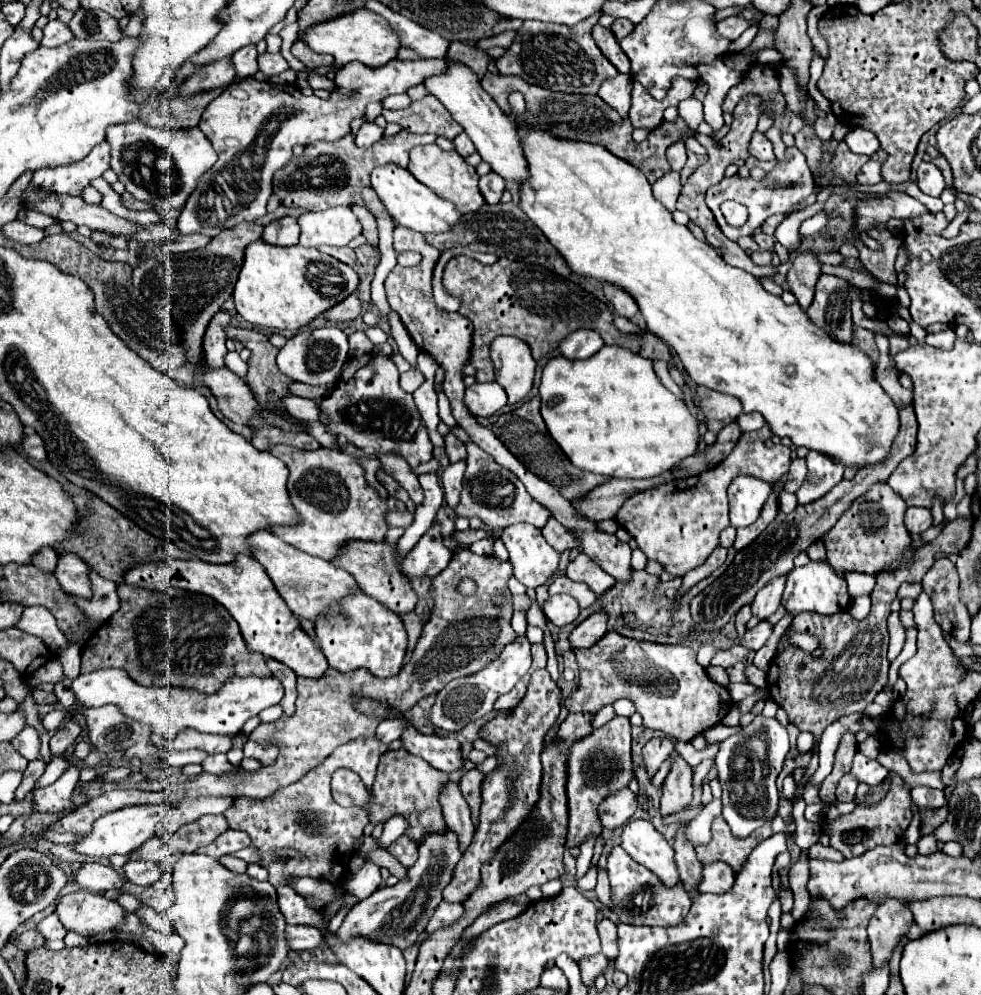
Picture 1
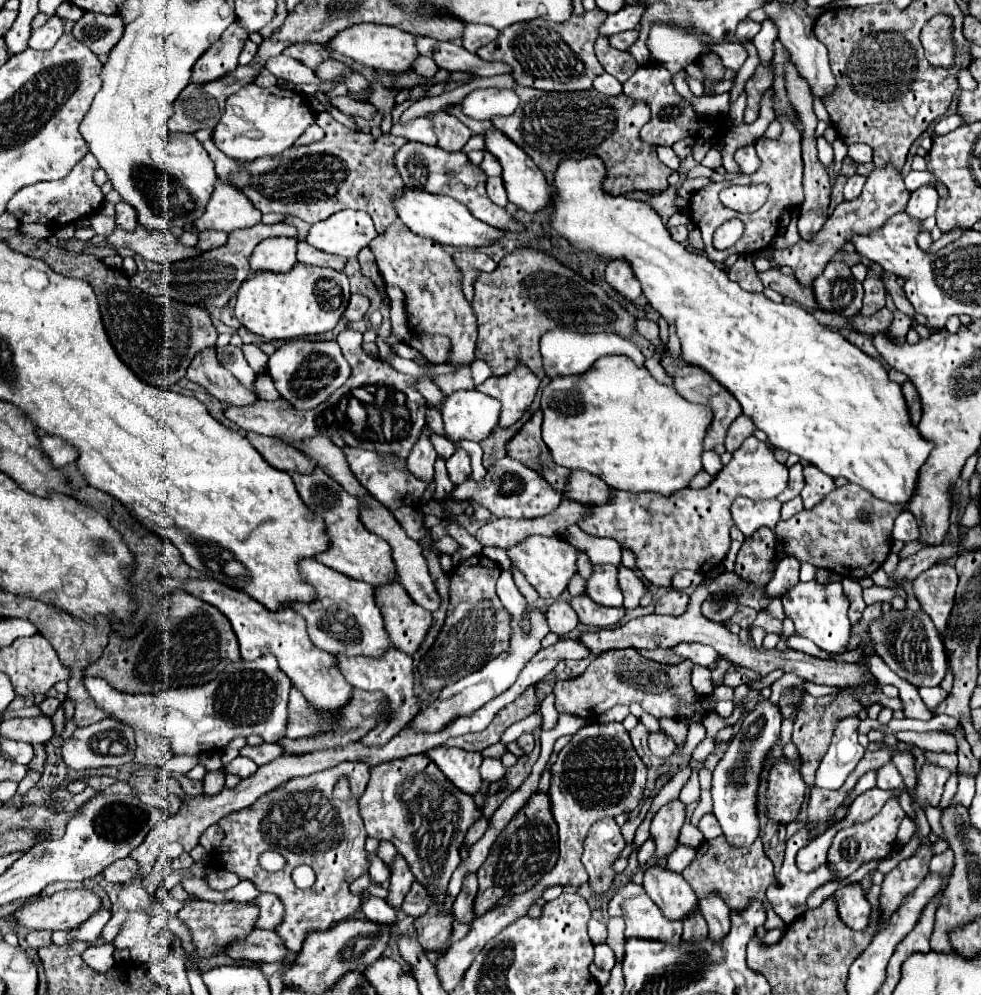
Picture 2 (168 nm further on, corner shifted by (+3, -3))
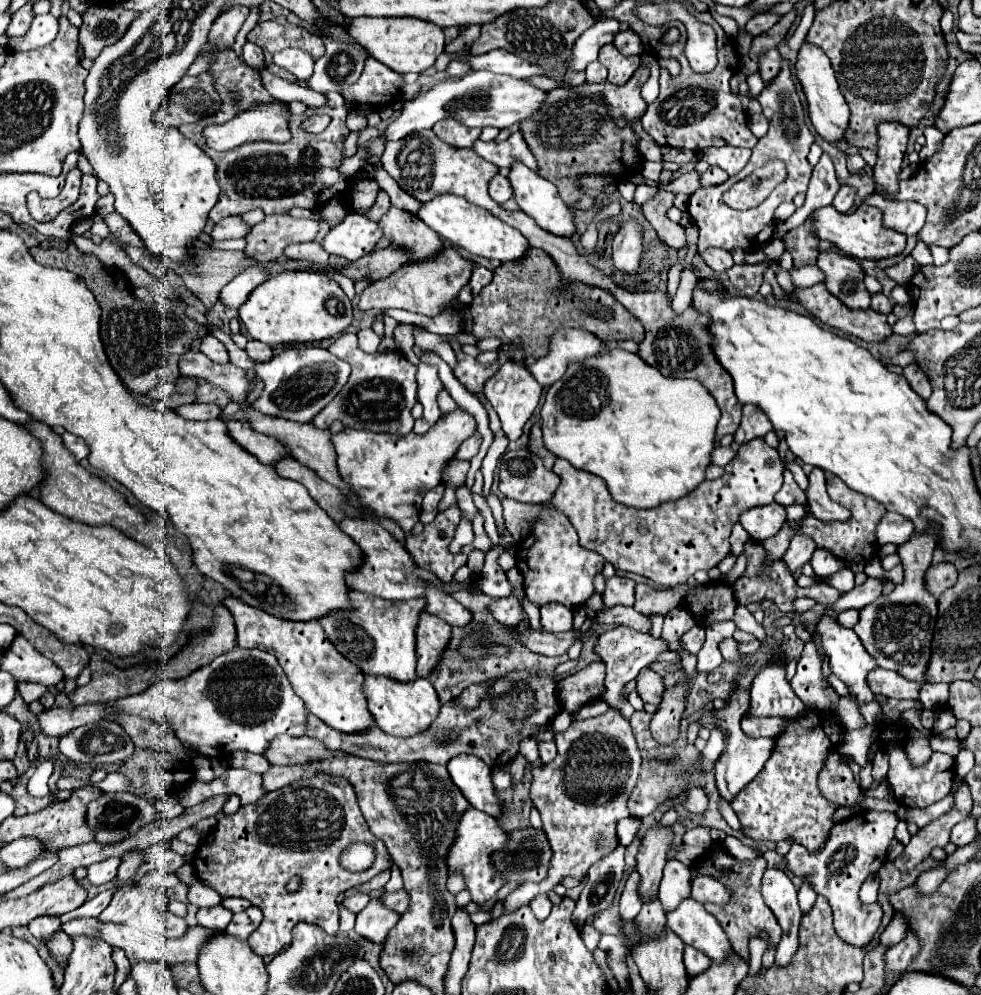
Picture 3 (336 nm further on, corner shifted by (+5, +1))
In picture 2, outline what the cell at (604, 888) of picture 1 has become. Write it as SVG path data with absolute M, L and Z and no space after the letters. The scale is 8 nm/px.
M608 918L608 940L606 944L614 950L618 958L624 954L624 920L622 918Z

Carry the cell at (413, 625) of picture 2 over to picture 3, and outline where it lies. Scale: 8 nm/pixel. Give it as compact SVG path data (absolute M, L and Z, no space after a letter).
M422 612L416 632L416 654L418 654L418 676L428 678L438 662L442 660L444 650L452 638L452 626L444 620Z

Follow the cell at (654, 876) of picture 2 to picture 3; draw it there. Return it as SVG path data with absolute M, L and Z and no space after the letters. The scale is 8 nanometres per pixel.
M684 900L676 912L666 914L666 920L668 928L680 936L684 944L690 944L696 950L704 952L712 964L722 964L728 960L732 944L728 942L718 920L714 920L702 904L696 904L696 900Z

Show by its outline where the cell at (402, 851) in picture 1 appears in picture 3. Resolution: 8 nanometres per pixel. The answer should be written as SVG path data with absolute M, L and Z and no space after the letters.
M372 898L368 906L356 916L356 926L354 926L354 932L360 938L366 938L376 944L382 944L386 940L388 932L396 926L400 918L396 912L380 906L382 906L380 898Z

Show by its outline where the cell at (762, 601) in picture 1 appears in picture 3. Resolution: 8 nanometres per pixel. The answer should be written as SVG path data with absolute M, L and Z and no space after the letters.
M798 532L798 534L792 538L788 552L784 554L784 562L786 562L786 566L788 566L790 570L796 570L796 568L804 566L806 562L810 562L814 550L816 550L816 542L814 542L810 536Z

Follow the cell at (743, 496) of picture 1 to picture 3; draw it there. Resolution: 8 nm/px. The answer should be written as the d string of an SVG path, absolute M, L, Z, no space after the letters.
M770 504L764 508L752 508L740 516L740 524L750 534L754 542L764 542L766 538L772 538L786 522L786 510L780 508L780 504Z

